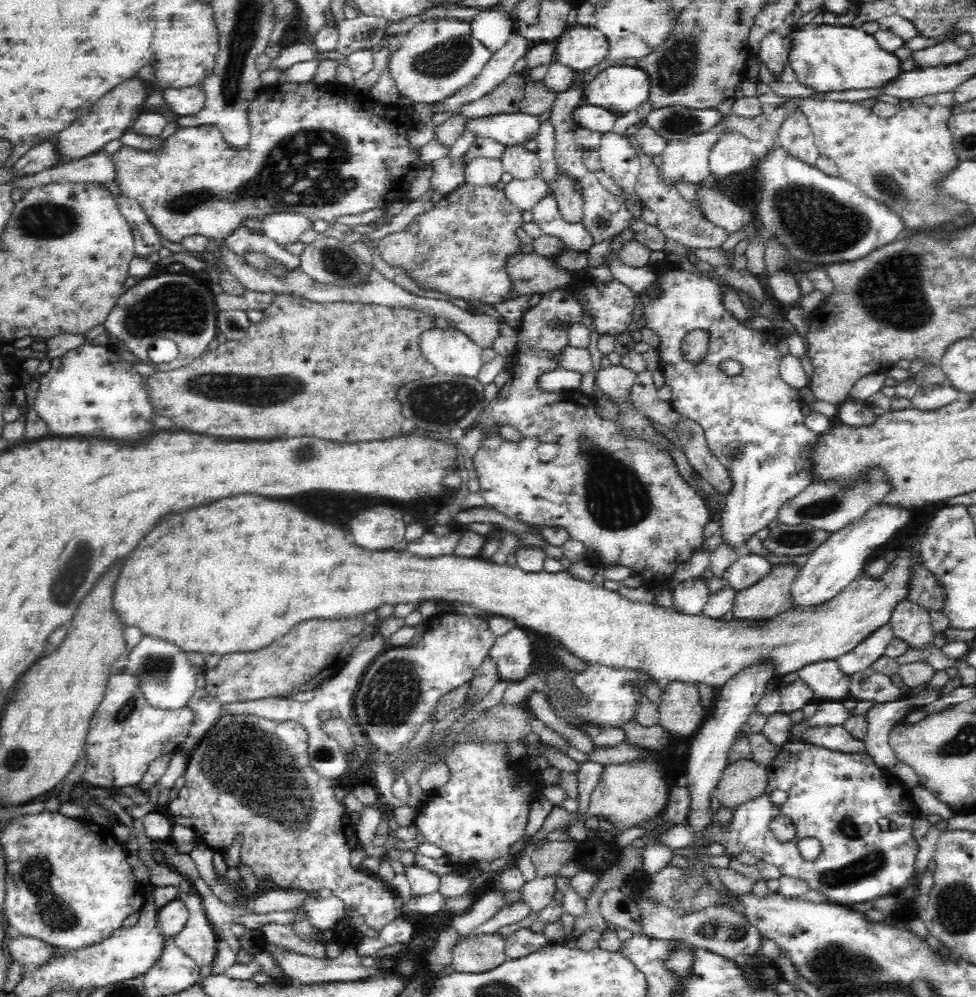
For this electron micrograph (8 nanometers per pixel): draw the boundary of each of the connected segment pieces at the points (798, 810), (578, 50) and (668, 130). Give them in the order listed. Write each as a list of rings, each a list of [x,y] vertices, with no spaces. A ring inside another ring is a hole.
[[[800,740],[788,741],[780,748],[776,758],[767,767],[768,784],[764,794],[738,806],[730,826],[720,828],[713,819],[708,830],[710,842],[724,843],[728,856],[735,857],[741,852],[750,852],[758,860],[774,864],[782,875],[804,880],[810,890],[818,890],[820,894],[824,894],[826,902],[833,904],[862,904],[900,892],[900,888],[914,876],[914,862],[918,854],[914,820],[921,814],[914,806],[911,791],[895,780],[888,770],[876,767],[872,756],[867,752],[847,754]],[[774,790],[787,792],[788,798],[784,804],[775,805],[769,801]],[[778,813],[790,817],[797,828],[796,838],[787,845],[780,845],[768,828],[768,821]],[[880,818],[888,818],[888,830],[880,829]],[[808,837],[818,838],[821,843],[821,852],[816,860],[805,860],[798,851],[797,842]]]
[[[578,24],[569,26],[553,44],[554,60],[576,72],[598,66],[608,52],[608,43],[602,33],[594,27]]]
[[[668,105],[652,109],[641,123],[649,126],[668,144],[672,140],[689,140],[714,130],[726,120],[716,107],[696,109],[682,105]]]

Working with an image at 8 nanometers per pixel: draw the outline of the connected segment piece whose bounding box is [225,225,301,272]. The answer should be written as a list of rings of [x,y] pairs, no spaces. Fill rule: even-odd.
[[[245,225],[235,228],[226,238],[225,246],[234,254],[243,255],[245,252],[265,253],[271,260],[279,262],[285,270],[291,271],[300,266],[300,257],[292,254],[275,240],[266,235],[258,236]]]

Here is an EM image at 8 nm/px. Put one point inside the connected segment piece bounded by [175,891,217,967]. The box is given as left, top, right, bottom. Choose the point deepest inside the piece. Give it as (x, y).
(197, 939)

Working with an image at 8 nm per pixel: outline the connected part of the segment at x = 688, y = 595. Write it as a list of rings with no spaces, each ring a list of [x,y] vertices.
[[[700,577],[675,585],[671,593],[674,600],[672,609],[687,616],[702,615],[710,594],[706,580]]]

